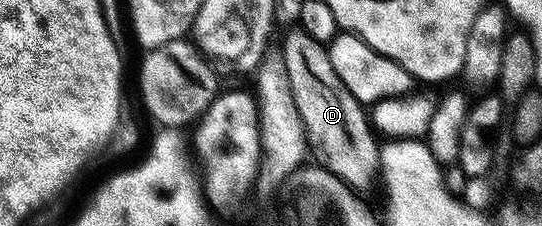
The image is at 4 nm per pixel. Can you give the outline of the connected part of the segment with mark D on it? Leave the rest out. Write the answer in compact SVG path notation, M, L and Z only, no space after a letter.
M294 28L281 46L281 62L312 156L314 154L324 169L330 170L350 189L363 192L379 178L379 138L367 117L366 107L357 102L355 96L347 92L343 80L339 80L326 43L307 36L303 29Z

